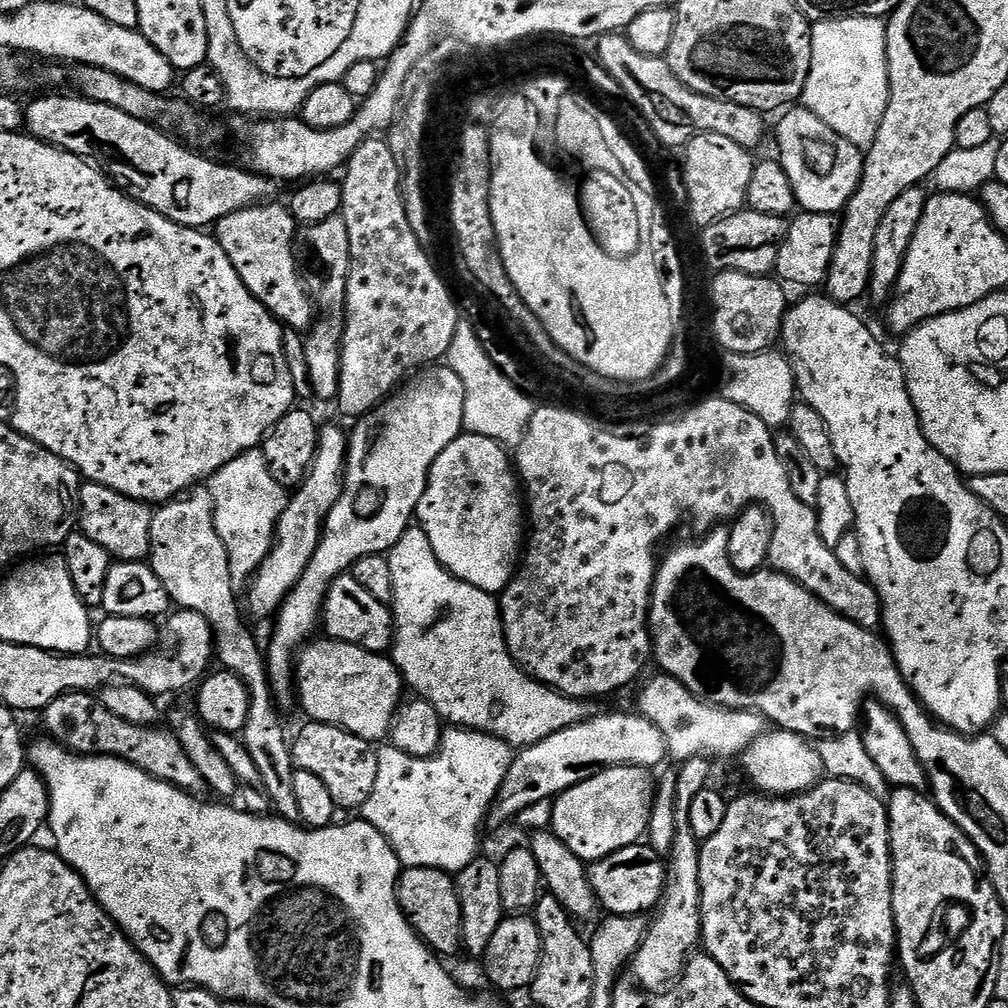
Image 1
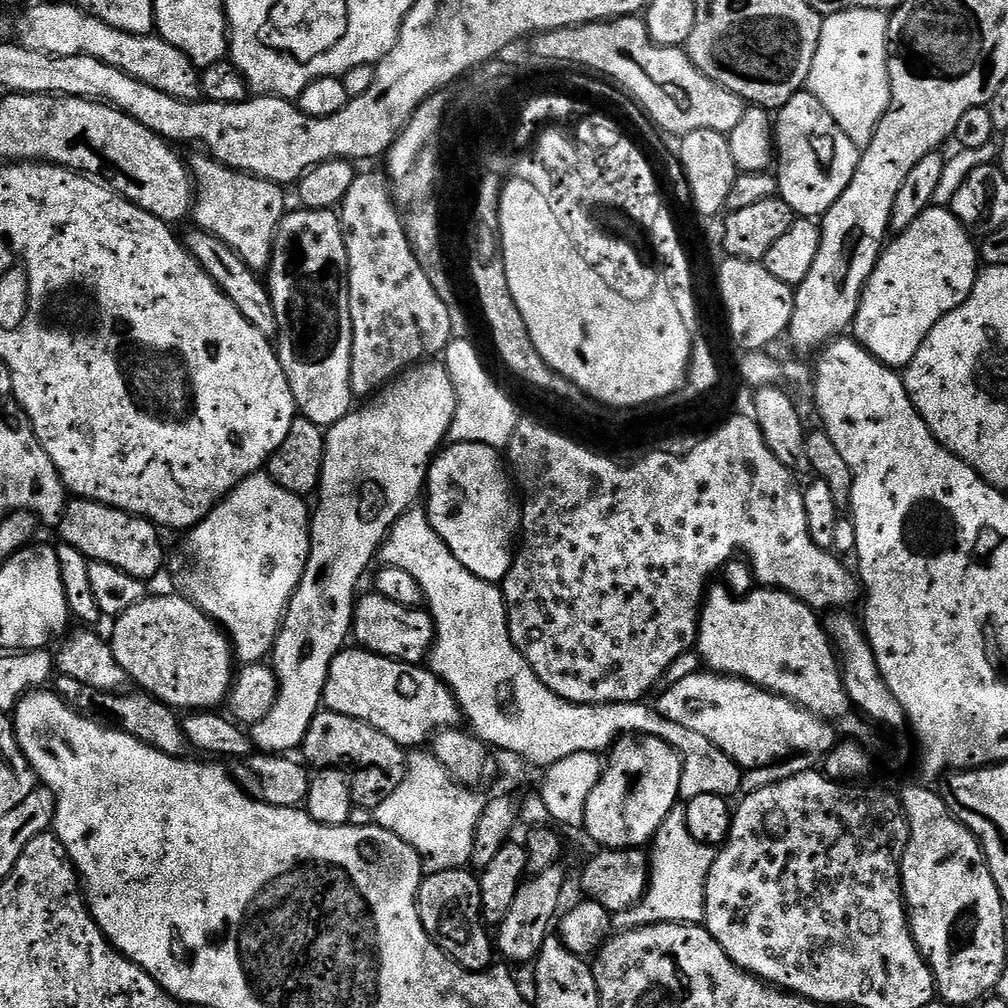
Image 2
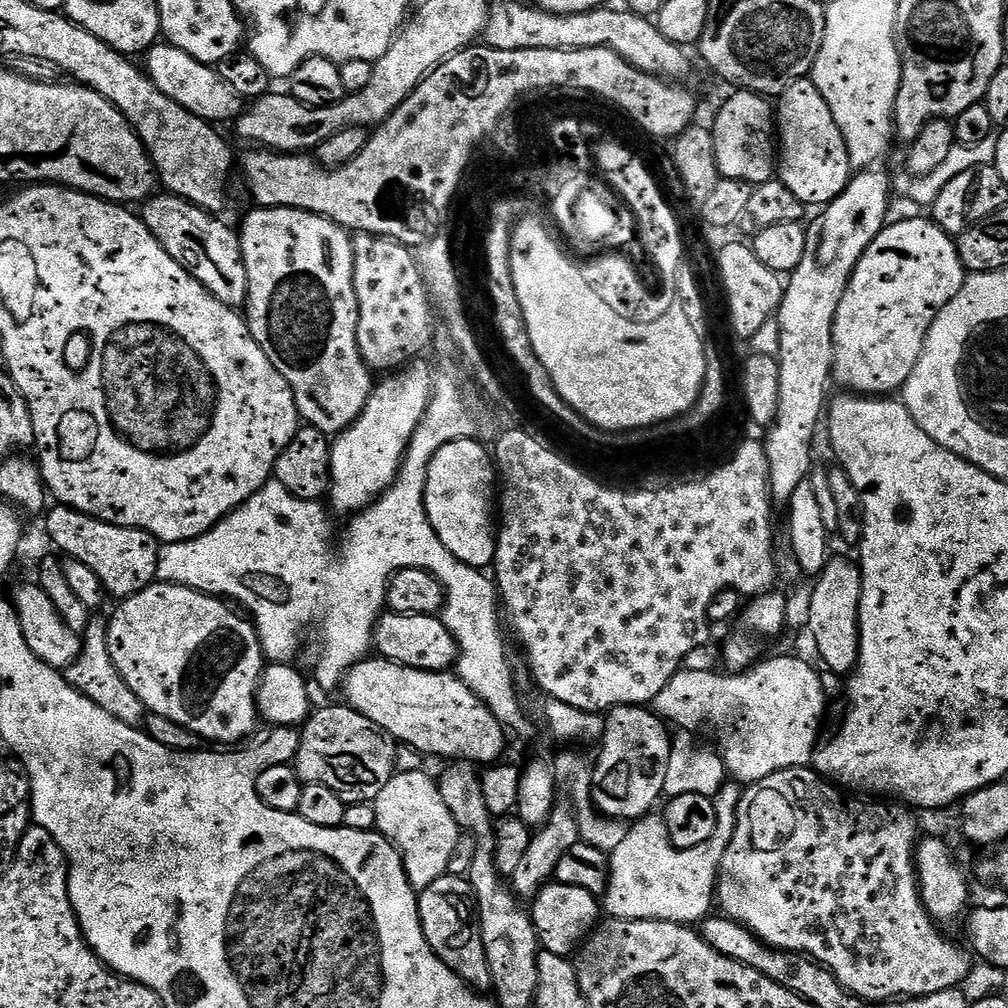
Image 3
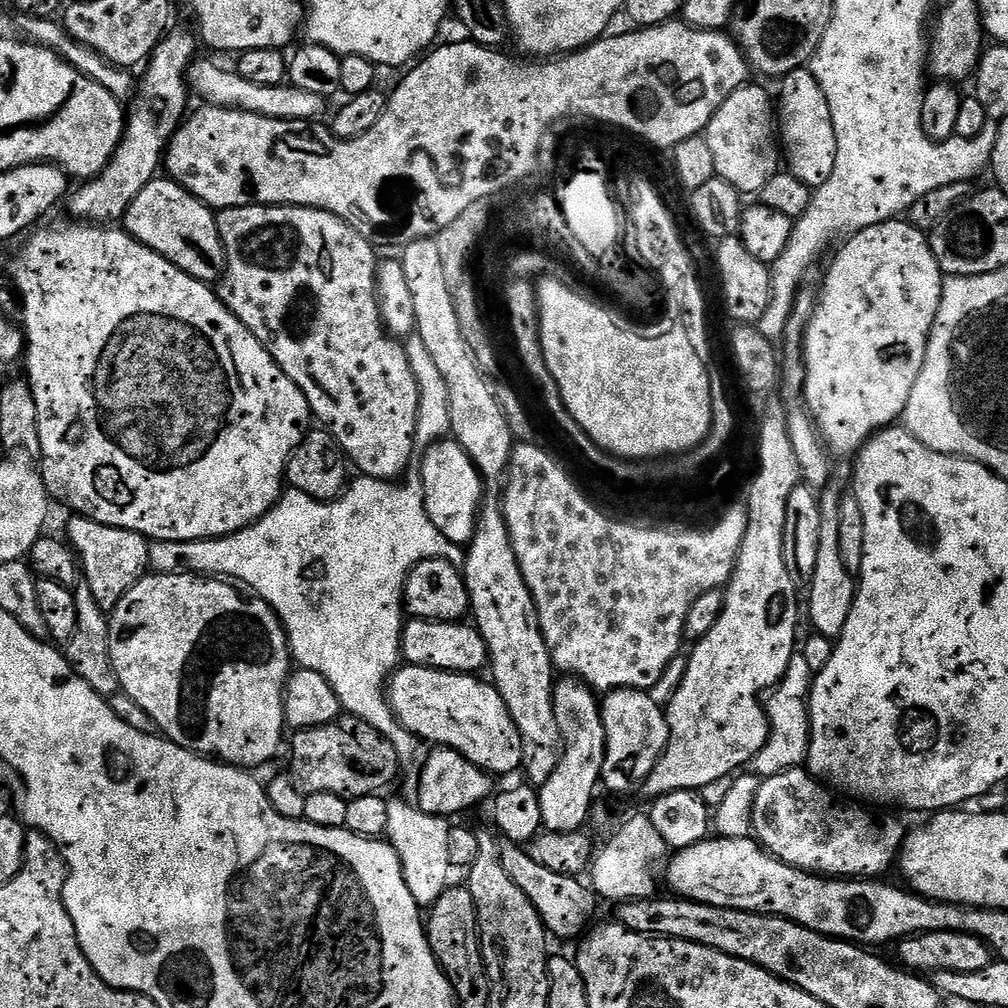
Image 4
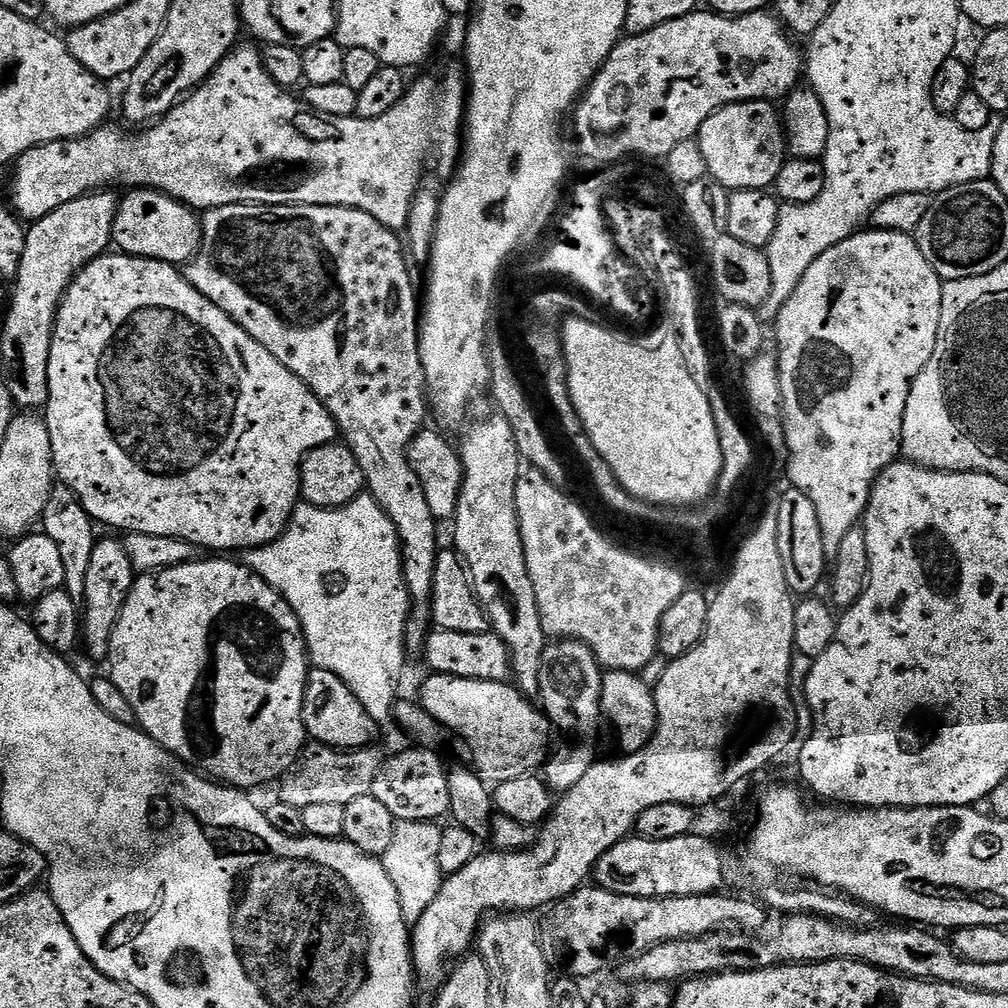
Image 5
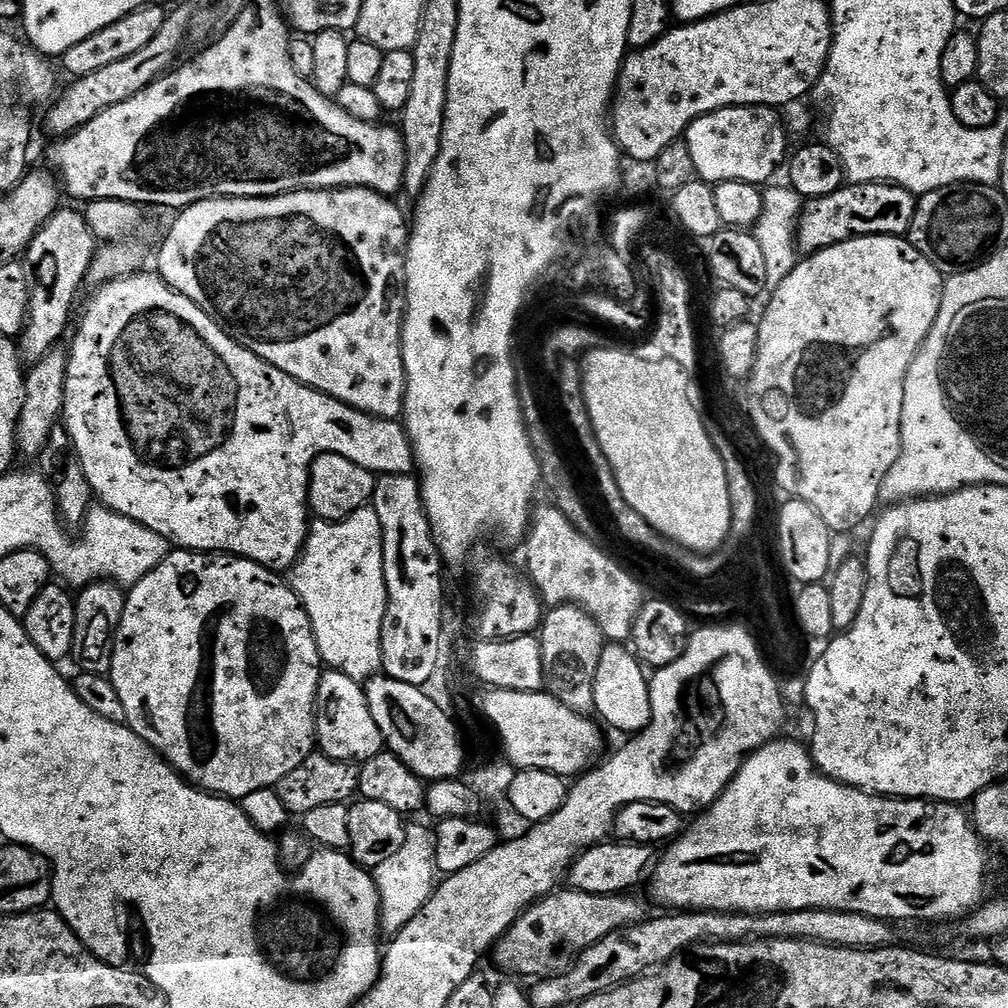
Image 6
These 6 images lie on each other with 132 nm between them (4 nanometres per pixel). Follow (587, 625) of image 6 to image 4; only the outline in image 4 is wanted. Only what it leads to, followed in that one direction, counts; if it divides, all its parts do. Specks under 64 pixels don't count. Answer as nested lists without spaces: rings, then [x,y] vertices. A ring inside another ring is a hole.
[[[565,675],[555,681],[552,690],[552,705],[554,706],[554,718],[558,718],[558,730],[562,743],[560,761],[558,766],[554,766],[554,774],[550,774],[550,778],[546,778],[546,782],[539,785],[538,788],[542,808],[542,825],[549,832],[579,832],[585,827],[584,823],[589,823],[590,813],[594,807],[592,795],[596,792],[596,784],[598,788],[601,783],[600,771],[604,765],[606,734],[604,733],[604,723],[600,717],[600,704],[597,693],[589,688],[583,680]]]

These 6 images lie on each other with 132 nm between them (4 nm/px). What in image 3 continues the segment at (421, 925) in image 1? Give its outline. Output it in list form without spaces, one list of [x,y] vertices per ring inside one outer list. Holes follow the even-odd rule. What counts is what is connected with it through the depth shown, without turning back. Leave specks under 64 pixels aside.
[[[445,874],[438,882],[422,889],[418,903],[424,937],[438,959],[446,962],[446,966],[457,972],[470,988],[491,989],[490,962],[486,962],[486,946],[482,946],[480,915],[471,882],[463,876]]]

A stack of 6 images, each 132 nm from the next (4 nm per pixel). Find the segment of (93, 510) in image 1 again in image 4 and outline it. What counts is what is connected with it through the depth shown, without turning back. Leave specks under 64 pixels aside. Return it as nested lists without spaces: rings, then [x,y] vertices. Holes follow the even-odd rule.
[[[79,514],[71,517],[68,524],[67,543],[76,554],[80,565],[83,583],[94,593],[94,602],[101,610],[110,614],[126,598],[126,594],[149,571],[149,539],[134,530],[122,530],[106,526],[88,516]]]

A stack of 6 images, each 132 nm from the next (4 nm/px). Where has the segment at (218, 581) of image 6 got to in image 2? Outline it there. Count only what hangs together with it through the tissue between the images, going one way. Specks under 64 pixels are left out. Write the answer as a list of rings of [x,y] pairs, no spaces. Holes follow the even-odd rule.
[[[149,595],[138,606],[130,606],[130,610],[115,617],[113,624],[116,625],[110,635],[114,658],[118,658],[125,677],[132,679],[133,676],[141,684],[137,685],[161,704],[177,710],[212,710],[228,699],[228,689],[234,679],[234,649],[224,629],[199,604],[180,596]]]

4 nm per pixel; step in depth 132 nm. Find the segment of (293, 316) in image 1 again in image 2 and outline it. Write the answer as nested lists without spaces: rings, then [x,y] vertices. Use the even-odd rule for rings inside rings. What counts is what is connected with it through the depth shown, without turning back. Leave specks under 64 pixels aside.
[[[207,154],[199,155],[189,155],[186,160],[194,181],[194,203],[190,216],[196,219],[195,227],[226,242],[226,246],[230,246],[230,250],[234,250],[234,254],[246,262],[246,266],[258,274],[263,273],[272,257],[276,227],[286,215],[285,189],[263,180],[261,176],[251,176],[248,172],[226,166]]]

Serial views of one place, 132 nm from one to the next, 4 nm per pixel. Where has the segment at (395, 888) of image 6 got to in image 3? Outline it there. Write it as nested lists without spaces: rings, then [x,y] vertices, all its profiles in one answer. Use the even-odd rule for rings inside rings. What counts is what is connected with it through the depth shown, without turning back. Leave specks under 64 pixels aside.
[[[397,771],[390,782],[382,786],[382,794],[378,794],[374,801],[377,814],[375,831],[400,851],[410,886],[417,890],[422,890],[445,876],[450,866],[450,854],[454,854],[454,846],[458,846],[458,838],[462,835],[462,830],[454,822],[454,814],[450,814],[450,810],[446,810],[446,802],[442,802],[439,783],[433,777],[431,780],[426,772]]]

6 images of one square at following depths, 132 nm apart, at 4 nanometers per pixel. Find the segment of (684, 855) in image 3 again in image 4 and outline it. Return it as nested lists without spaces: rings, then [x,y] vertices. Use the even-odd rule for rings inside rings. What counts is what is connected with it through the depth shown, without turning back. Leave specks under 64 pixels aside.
[[[647,815],[632,816],[612,836],[612,841],[604,849],[595,853],[590,865],[590,887],[601,901],[651,900],[657,895],[656,884],[652,881],[652,864],[665,859],[666,845],[654,830],[654,824]]]

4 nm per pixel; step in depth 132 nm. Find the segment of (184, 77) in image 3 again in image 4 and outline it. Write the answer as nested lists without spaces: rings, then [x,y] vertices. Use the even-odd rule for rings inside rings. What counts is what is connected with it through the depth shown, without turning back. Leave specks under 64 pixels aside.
[[[203,58],[197,59],[188,69],[188,87],[191,95],[196,96],[208,106],[218,108],[237,108],[243,112],[253,112],[266,118],[279,120],[310,120],[315,121],[324,112],[325,97],[318,94],[309,94],[307,90],[298,90],[291,86],[279,84],[278,86],[257,86],[254,82],[246,82],[234,70],[228,72],[211,64]]]

